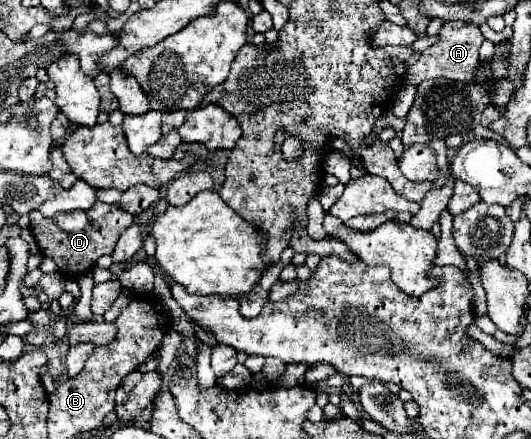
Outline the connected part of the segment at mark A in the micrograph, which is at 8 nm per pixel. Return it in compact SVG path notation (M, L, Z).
M445 22L439 30L439 40L429 46L425 52L421 52L421 58L409 66L409 70L403 76L403 84L421 84L425 78L449 78L449 80L459 80L465 84L473 84L475 80L475 70L479 66L479 46L481 46L481 30L479 26L467 24L467 22Z

